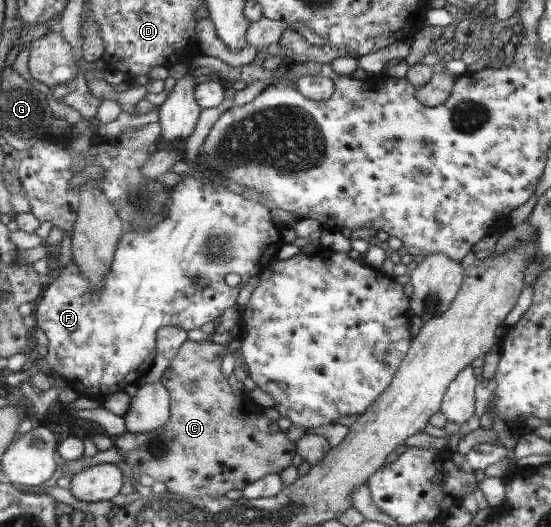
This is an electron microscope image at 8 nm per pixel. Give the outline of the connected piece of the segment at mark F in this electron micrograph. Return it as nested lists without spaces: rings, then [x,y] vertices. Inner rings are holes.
[[[182,174],[184,179],[179,181],[177,185],[171,189],[170,192],[170,202],[166,206],[166,210],[162,212],[164,218],[159,222],[156,222],[153,226],[147,226],[140,228],[138,232],[126,231],[120,238],[118,242],[117,249],[114,253],[114,259],[110,265],[110,272],[107,273],[106,278],[104,278],[103,286],[98,292],[92,292],[88,282],[83,278],[80,273],[78,266],[75,266],[73,260],[70,260],[66,267],[59,270],[58,275],[43,289],[43,296],[38,299],[33,305],[33,314],[35,319],[35,328],[39,328],[43,334],[47,337],[48,345],[47,355],[45,355],[45,362],[49,366],[51,372],[57,372],[59,376],[64,381],[65,387],[69,388],[73,392],[76,392],[79,397],[103,400],[106,396],[110,394],[115,394],[116,392],[123,391],[123,388],[127,384],[138,384],[141,378],[147,374],[150,370],[150,366],[154,364],[154,358],[157,356],[156,343],[157,343],[157,332],[162,326],[174,326],[180,328],[181,330],[193,330],[207,324],[207,322],[213,322],[225,308],[231,308],[235,304],[235,296],[239,289],[245,284],[246,280],[250,276],[257,276],[261,272],[268,268],[267,264],[277,258],[275,252],[279,251],[279,232],[277,228],[273,226],[271,222],[271,216],[269,212],[255,200],[243,200],[241,196],[237,196],[235,192],[227,192],[223,188],[223,184],[216,183],[215,188],[213,185],[203,183],[203,181],[198,181],[191,177],[191,175]],[[229,272],[234,272],[239,274],[240,283],[236,286],[228,286],[223,277]]]

